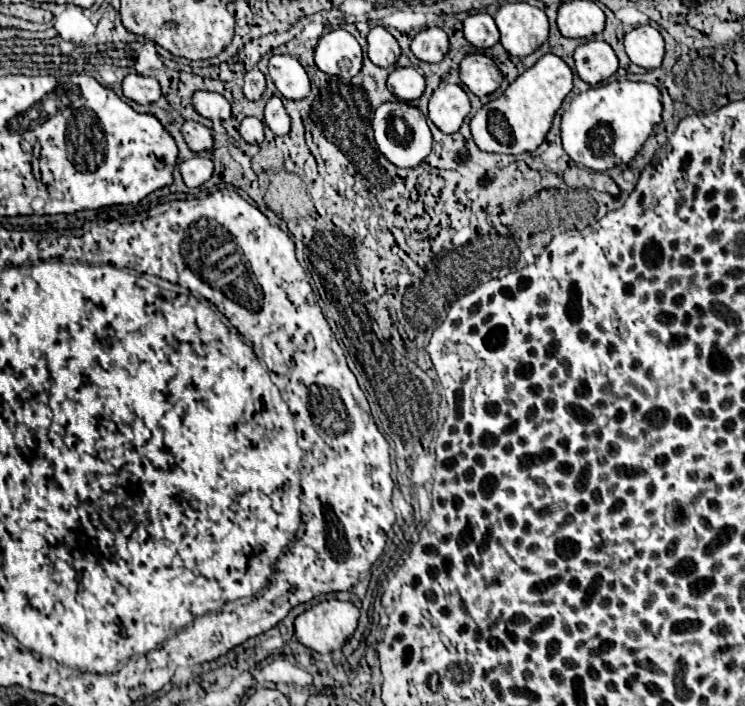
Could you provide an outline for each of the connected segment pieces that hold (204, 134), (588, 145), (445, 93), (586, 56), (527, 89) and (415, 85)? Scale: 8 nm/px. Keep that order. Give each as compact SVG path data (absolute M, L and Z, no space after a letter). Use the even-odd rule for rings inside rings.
M186 120L182 124L182 136L184 136L188 148L194 150L194 152L202 152L202 150L212 148L212 132L210 132L210 128L206 128L206 126L198 124L198 122Z
M614 80L574 96L568 110L560 120L560 136L566 154L590 168L590 170L608 170L618 164L630 162L652 128L660 122L660 90L646 82Z
M446 84L430 96L428 110L428 118L436 124L436 128L452 134L460 128L462 120L470 112L470 100L460 86Z
M588 40L580 44L574 52L574 62L578 76L590 86L600 84L618 70L618 58L614 50L602 40Z
M544 54L532 68L522 72L506 90L504 96L490 100L470 120L470 132L476 146L484 152L522 154L536 150L552 126L552 118L566 94L572 90L572 70L554 56Z
M398 66L388 76L388 90L394 96L404 98L406 102L420 98L422 92L424 92L424 86L426 86L424 84L424 76L412 66L408 66L408 68L400 68Z

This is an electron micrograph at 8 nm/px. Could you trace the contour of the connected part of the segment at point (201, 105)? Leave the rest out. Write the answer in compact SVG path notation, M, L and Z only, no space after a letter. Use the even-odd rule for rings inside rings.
M208 90L194 92L192 106L200 116L210 118L210 120L230 118L230 102L218 92L208 92Z

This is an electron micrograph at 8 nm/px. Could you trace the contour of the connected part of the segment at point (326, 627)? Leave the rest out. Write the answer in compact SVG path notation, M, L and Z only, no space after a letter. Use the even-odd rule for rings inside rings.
M322 600L296 616L294 636L306 648L326 654L338 650L352 636L358 616L360 612L352 602Z

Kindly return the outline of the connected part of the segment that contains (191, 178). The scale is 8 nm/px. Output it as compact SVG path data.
M204 156L188 158L178 168L180 168L180 174L184 178L184 184L190 188L204 184L212 176L212 160L204 158Z

